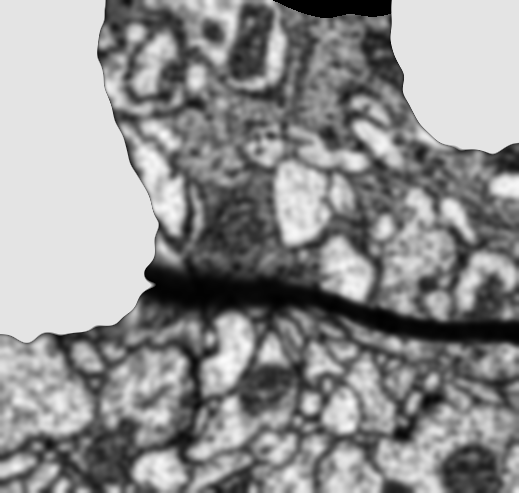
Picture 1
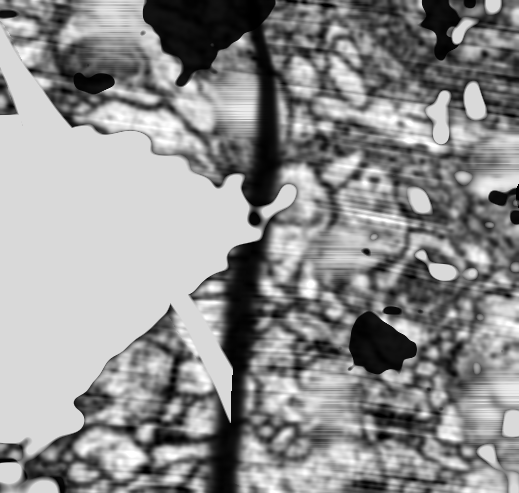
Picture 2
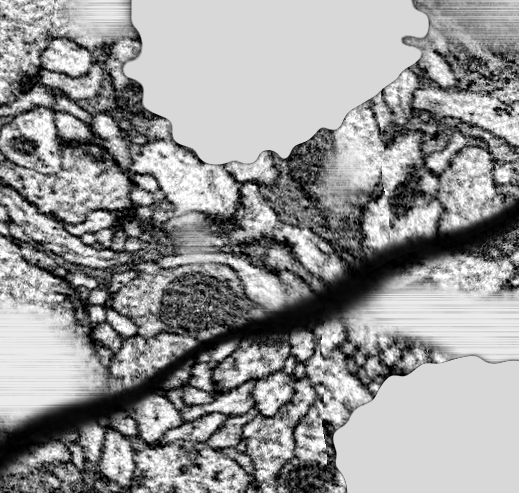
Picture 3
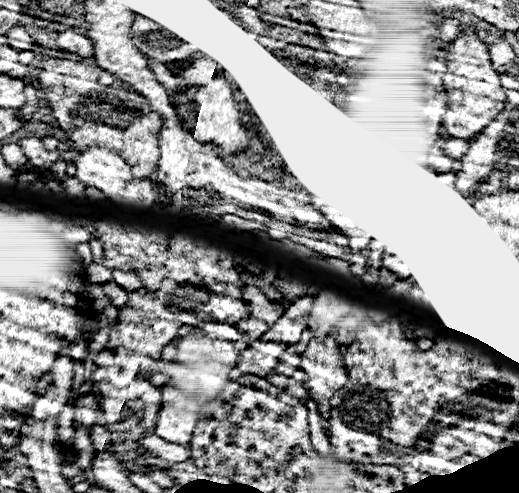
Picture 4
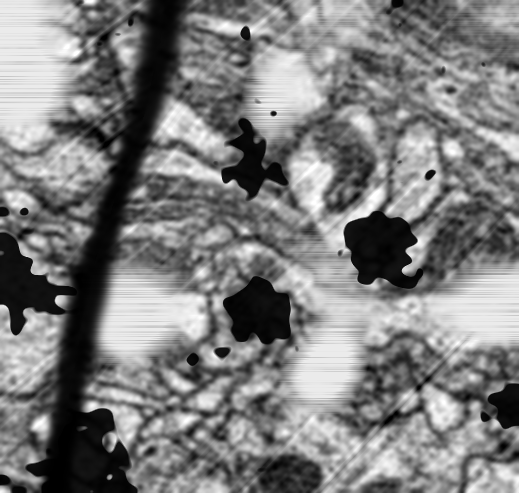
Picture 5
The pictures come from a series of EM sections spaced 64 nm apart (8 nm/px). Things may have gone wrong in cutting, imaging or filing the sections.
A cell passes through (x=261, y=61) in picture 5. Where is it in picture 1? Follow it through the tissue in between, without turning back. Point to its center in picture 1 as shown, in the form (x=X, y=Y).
(x=299, y=196)

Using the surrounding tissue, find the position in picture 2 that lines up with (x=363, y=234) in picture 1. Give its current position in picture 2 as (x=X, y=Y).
(x=316, y=175)

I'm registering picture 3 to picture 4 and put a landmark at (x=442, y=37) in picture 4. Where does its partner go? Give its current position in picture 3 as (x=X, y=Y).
(x=452, y=136)

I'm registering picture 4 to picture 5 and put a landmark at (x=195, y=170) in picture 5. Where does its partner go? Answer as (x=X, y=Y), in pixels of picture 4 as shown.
(x=220, y=177)

